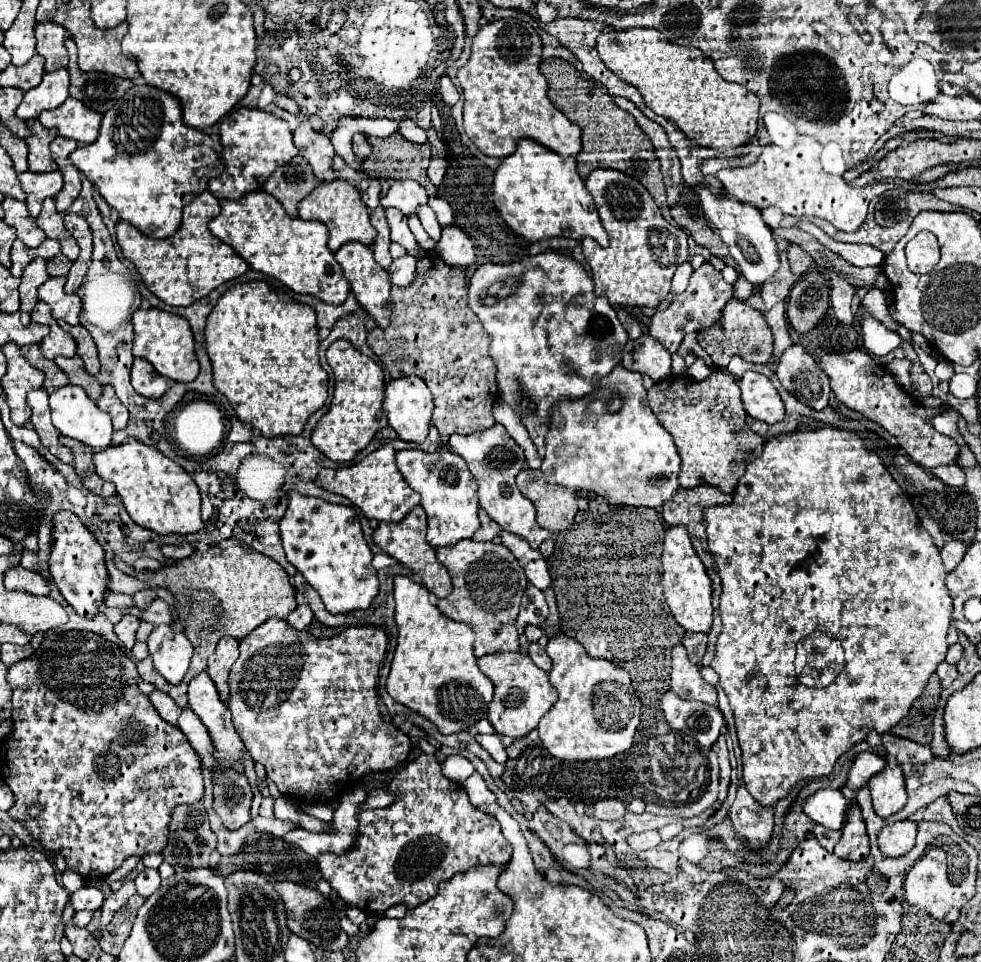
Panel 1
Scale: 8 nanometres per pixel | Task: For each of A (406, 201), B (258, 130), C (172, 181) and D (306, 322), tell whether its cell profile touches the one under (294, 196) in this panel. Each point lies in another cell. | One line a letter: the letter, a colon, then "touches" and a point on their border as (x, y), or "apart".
A: apart
B: touches (273, 172)
C: apart
D: apart

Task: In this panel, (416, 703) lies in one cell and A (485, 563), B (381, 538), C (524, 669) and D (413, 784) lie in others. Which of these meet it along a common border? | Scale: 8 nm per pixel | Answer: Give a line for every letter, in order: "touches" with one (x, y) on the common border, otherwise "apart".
A: touches (463, 623)
B: touches (424, 585)
C: touches (492, 684)
D: apart

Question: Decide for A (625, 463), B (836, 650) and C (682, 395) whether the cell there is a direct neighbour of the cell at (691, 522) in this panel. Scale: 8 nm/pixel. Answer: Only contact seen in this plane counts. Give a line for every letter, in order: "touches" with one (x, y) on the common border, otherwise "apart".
A: touches (670, 497)
B: touches (706, 533)
C: touches (709, 485)

